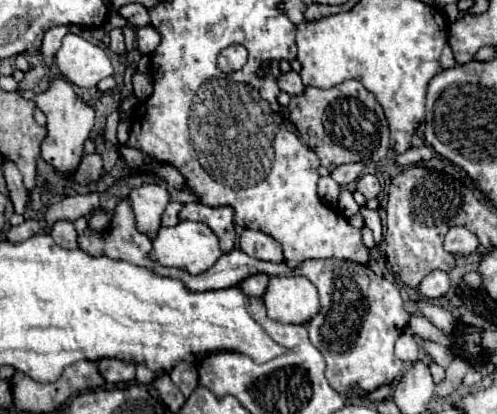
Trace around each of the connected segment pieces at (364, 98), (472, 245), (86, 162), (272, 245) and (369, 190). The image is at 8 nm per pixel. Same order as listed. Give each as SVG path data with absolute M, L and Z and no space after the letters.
M345 80L329 90L305 88L301 96L293 96L289 106L289 118L299 130L299 138L315 150L329 172L341 164L373 160L379 162L389 150L389 126L383 116L383 108L375 96L357 80Z
M451 228L445 236L445 250L451 254L471 254L479 246L479 240L475 234L471 234L467 228Z
M93 152L93 154L87 154L81 160L77 172L73 174L73 180L83 184L83 186L87 186L91 182L99 182L103 178L103 174L105 174L105 170L103 170L103 158Z
M245 230L239 238L239 248L257 260L283 262L281 244L277 244L277 240L273 240L273 236L265 234L261 230Z
M363 174L357 180L357 190L369 200L369 198L375 198L381 192L381 184L379 184L379 180L377 180L375 174Z

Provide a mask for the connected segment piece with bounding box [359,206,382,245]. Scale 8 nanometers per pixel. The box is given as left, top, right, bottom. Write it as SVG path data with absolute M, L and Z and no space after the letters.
M361 206L359 212L364 219L365 226L372 231L375 242L379 245L382 240L382 224L379 211Z

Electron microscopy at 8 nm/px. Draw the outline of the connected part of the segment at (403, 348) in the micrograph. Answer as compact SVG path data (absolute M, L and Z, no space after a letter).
M403 332L399 336L399 340L395 342L395 356L403 362L415 362L417 356L419 356L419 346L417 346L415 336Z

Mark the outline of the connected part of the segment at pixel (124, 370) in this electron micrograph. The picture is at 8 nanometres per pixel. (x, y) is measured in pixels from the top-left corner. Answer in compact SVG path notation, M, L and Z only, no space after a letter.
M101 360L99 370L103 378L109 384L121 384L121 382L133 382L135 380L135 368L137 364L129 364L127 360Z

